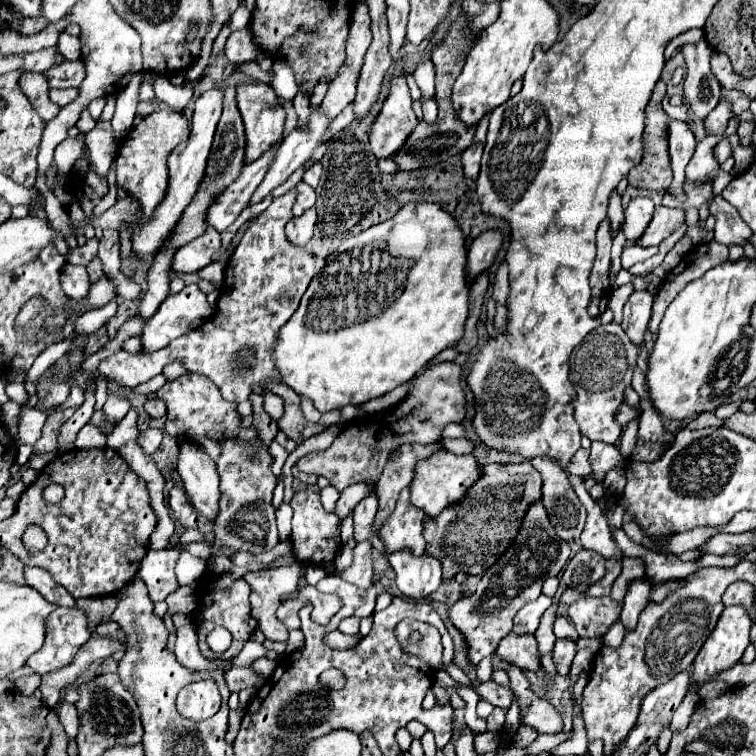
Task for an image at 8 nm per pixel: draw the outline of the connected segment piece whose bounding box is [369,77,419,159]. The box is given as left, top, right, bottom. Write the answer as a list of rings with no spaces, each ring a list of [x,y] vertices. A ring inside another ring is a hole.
[[[393,77],[389,97],[383,103],[383,109],[375,119],[369,135],[373,155],[377,159],[395,157],[417,127],[417,123],[419,121],[411,109],[411,97],[405,77]]]

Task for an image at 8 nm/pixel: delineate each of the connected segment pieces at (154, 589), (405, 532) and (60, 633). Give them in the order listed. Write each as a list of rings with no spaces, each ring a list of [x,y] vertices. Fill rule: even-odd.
[[[171,547],[165,551],[153,551],[149,549],[143,565],[139,567],[139,577],[143,577],[149,597],[153,601],[163,601],[169,593],[173,593],[179,587],[179,581],[175,577],[175,563],[179,559],[179,549]]]
[[[399,493],[393,513],[383,521],[379,529],[379,539],[387,555],[395,551],[409,549],[413,555],[423,553],[423,517],[421,509],[413,509],[409,503],[409,493]]]
[[[59,607],[47,617],[45,643],[27,659],[27,665],[39,675],[61,669],[75,657],[79,647],[89,641],[89,637],[91,633],[87,629],[85,613],[79,609]]]

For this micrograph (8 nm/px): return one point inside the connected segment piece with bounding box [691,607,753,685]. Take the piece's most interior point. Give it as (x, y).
(723, 649)

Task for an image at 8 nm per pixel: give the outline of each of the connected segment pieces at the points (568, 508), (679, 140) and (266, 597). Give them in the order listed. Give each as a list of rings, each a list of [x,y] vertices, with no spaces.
[[[535,457],[531,465],[543,477],[541,503],[549,515],[551,527],[563,541],[579,539],[585,525],[585,507],[579,503],[565,469],[551,457]]]
[[[671,121],[669,125],[669,153],[671,153],[671,167],[673,167],[673,183],[669,185],[669,195],[673,195],[677,201],[685,201],[683,191],[683,179],[685,179],[685,167],[692,158],[697,142],[695,137],[685,125],[679,121]]]
[[[291,565],[291,567],[279,567],[279,569],[267,569],[267,571],[257,571],[257,573],[247,573],[243,577],[251,585],[251,613],[257,619],[259,631],[265,635],[265,639],[269,639],[269,641],[287,641],[287,627],[275,617],[275,611],[277,611],[277,607],[281,603],[281,595],[295,591],[301,575],[303,575],[303,569],[299,565]]]

